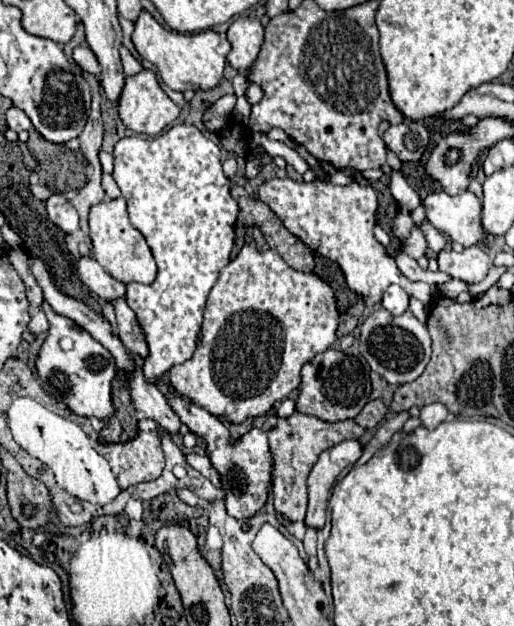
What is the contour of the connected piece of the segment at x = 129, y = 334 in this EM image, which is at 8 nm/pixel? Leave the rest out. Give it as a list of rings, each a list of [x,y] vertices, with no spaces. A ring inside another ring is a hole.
[[[124,298],[112,300],[112,306],[114,306],[114,312],[116,312],[116,322],[118,322],[118,330],[120,330],[122,344],[130,352],[146,358],[148,344],[146,344],[146,338],[142,334],[142,328],[138,324],[138,320],[136,320],[136,314],[128,308],[128,304],[126,304]]]

